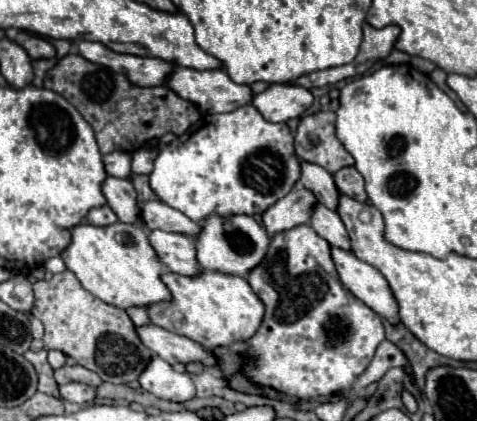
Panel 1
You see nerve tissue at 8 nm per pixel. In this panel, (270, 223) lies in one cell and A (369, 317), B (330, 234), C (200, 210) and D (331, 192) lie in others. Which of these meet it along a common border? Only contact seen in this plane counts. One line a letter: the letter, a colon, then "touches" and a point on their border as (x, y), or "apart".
A: touches (289, 228)
B: touches (311, 212)
C: touches (278, 199)
D: touches (308, 190)

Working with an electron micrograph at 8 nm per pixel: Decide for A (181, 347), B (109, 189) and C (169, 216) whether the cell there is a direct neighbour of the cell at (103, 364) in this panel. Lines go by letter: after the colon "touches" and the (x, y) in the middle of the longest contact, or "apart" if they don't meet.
A: touches (142, 342)
B: apart
C: apart

